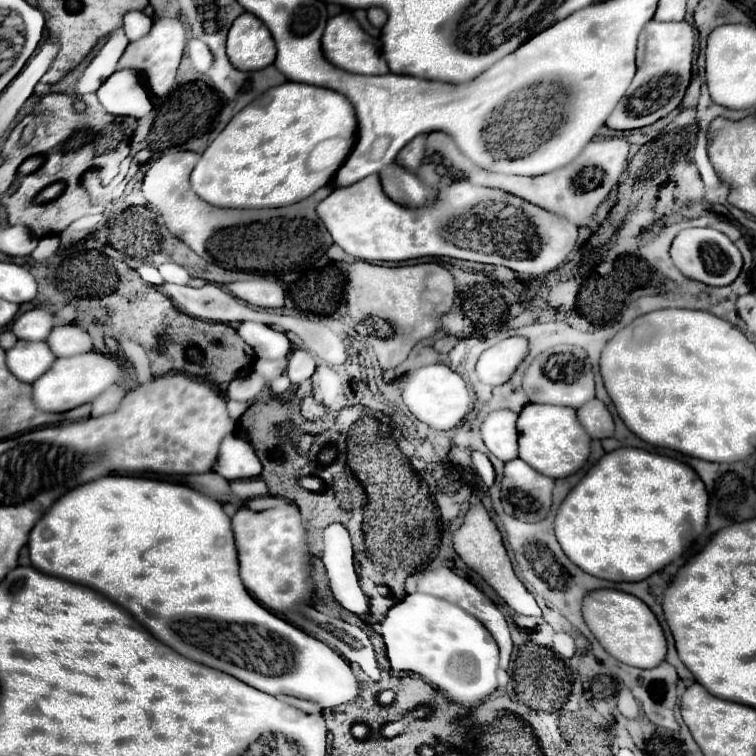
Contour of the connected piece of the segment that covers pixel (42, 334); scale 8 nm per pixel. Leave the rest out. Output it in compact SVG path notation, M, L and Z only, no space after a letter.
M32 309L12 323L12 331L24 341L46 341L54 327L54 315L48 309Z

